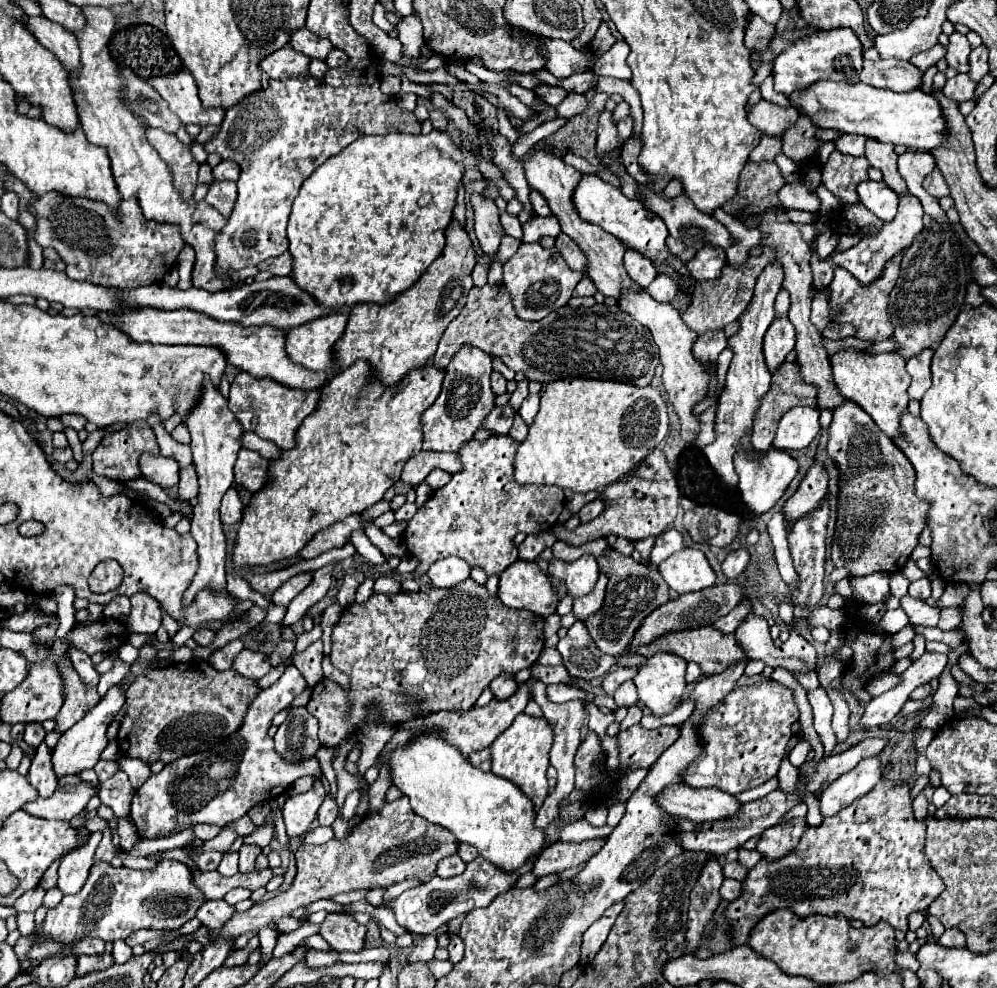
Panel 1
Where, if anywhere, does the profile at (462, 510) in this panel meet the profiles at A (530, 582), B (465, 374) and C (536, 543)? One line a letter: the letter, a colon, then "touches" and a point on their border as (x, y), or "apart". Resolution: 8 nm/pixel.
A: touches (508, 566)
B: touches (464, 444)
C: touches (539, 532)

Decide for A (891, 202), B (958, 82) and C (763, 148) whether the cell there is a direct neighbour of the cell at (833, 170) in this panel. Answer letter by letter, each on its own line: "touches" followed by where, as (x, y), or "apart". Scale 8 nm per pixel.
A: touches (855, 189)
B: apart
C: apart

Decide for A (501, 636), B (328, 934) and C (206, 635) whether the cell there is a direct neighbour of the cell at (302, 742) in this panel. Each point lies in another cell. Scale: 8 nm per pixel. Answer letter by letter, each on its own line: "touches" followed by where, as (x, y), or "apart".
A: touches (317, 724)
B: apart
C: apart

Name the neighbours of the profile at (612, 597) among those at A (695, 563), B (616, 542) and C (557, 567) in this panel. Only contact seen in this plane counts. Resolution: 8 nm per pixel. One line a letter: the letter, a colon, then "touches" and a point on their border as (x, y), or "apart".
A: touches (662, 577)
B: touches (619, 551)
C: touches (597, 565)

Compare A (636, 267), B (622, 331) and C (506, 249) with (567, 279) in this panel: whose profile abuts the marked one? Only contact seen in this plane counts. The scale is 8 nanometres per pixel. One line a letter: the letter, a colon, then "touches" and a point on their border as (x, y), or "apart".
A: apart
B: touches (518, 315)
C: touches (513, 253)

